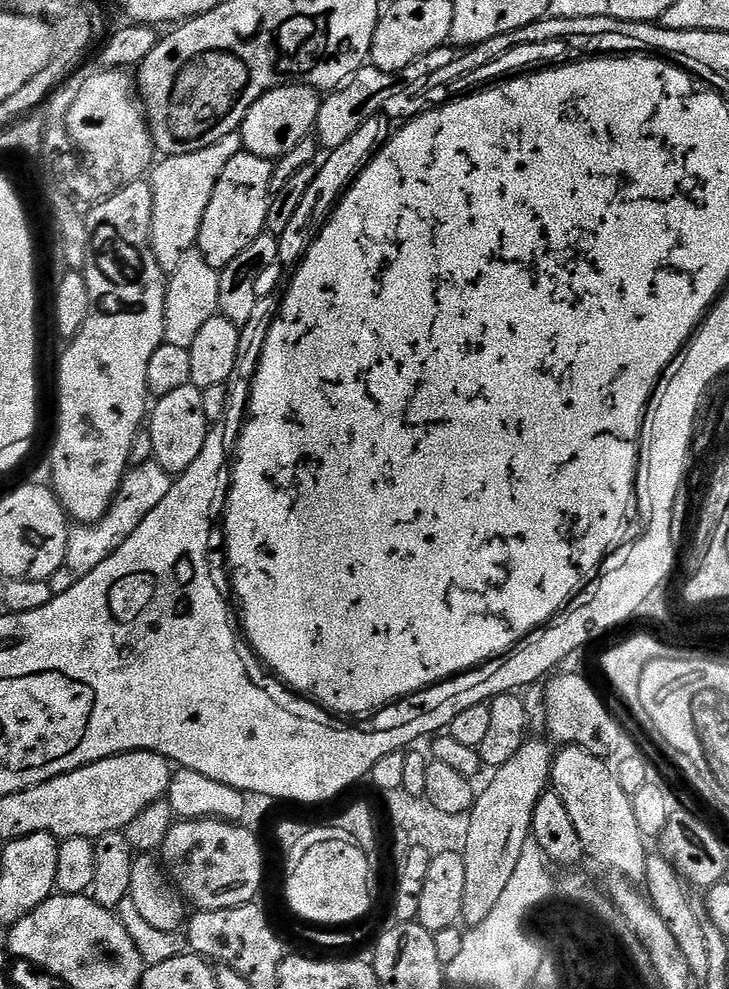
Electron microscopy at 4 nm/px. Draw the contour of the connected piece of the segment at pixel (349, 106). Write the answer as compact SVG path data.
M445 46L438 50L430 50L430 54L422 54L422 58L418 58L401 72L387 72L371 66L359 68L347 83L329 91L321 99L314 129L319 147L331 150L342 146L364 123L374 119L375 116L380 115L385 108L389 107L395 101L392 100L395 96L400 96L399 98L411 96L416 89L422 86L422 82L434 78L434 74L438 74L440 70L446 70L446 66L455 62L457 57L458 52L455 47Z

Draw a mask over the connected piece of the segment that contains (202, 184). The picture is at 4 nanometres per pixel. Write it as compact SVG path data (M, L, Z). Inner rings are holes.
M235 131L226 134L226 138L218 138L218 142L214 142L214 146L206 146L206 150L164 156L161 164L159 161L151 169L152 249L158 266L165 274L171 274L178 262L182 262L186 250L197 247L202 218L206 214L206 206L210 206L214 186L218 186L218 178L222 178L226 162L230 162L230 158L234 158L234 154L242 151L243 147L239 131Z

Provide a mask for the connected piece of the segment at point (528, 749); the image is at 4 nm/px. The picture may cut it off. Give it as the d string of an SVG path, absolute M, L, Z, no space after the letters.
M529 739L527 744L506 762L506 766L495 769L491 773L492 781L484 788L484 793L475 797L472 811L468 813L470 830L466 834L466 846L462 853L466 862L466 887L462 898L462 920L465 925L476 925L493 910L498 898L505 893L514 870L517 869L518 858L522 853L522 846L528 836L532 835L532 819L534 818L534 806L538 806L538 798L542 798L544 792L549 791L550 777L552 775L552 763L554 748L551 748L544 740Z

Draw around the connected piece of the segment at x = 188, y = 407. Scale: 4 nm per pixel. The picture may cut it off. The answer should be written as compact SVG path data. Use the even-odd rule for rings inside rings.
M190 383L173 390L171 394L159 397L151 405L150 419L146 424L146 436L152 439L151 455L172 477L182 475L198 458L202 446L206 446L210 425L206 418L206 410L202 410L202 391L195 384Z

